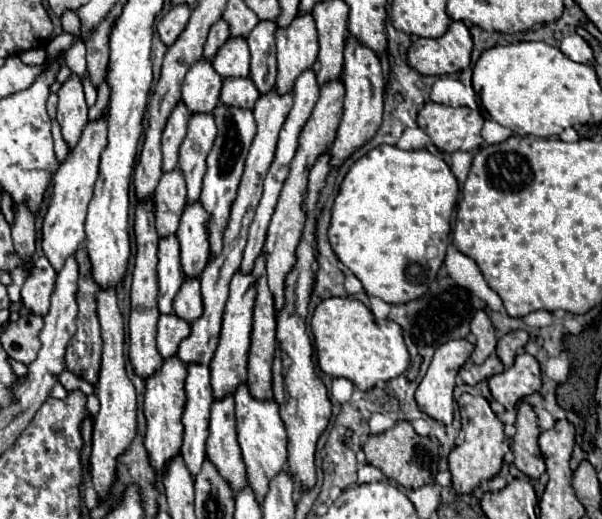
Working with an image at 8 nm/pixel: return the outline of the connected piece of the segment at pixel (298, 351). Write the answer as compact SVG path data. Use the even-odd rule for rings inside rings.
M322 153L314 167L310 169L308 175L308 189L304 195L304 231L302 239L296 247L296 263L292 271L286 275L286 287L284 287L284 307L278 313L278 349L292 359L292 365L288 367L288 375L284 377L280 373L280 363L274 363L274 399L280 405L280 417L288 429L288 471L302 479L302 487L314 487L316 483L316 467L314 467L314 451L316 451L316 441L320 433L326 429L330 421L330 399L326 393L324 383L316 375L314 361L312 361L312 343L306 333L306 315L308 315L308 301L314 285L314 259L316 259L316 205L320 199L320 193L326 185L326 177L330 173L330 153Z

